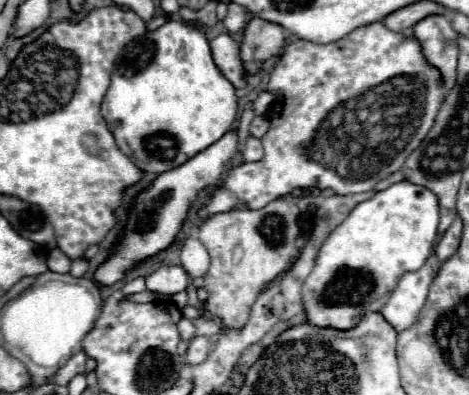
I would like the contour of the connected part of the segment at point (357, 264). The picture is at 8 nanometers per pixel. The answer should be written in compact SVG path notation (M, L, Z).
M413 182L391 184L389 188L375 192L373 198L357 204L323 242L315 260L315 268L303 282L301 294L307 306L307 320L315 326L349 330L359 322L363 314L379 312L385 304L381 300L389 298L395 282L399 282L405 272L415 272L423 266L423 262L427 262L437 238L437 226L439 198L435 198L435 194L431 194L431 190L427 190L425 186L415 186Z

